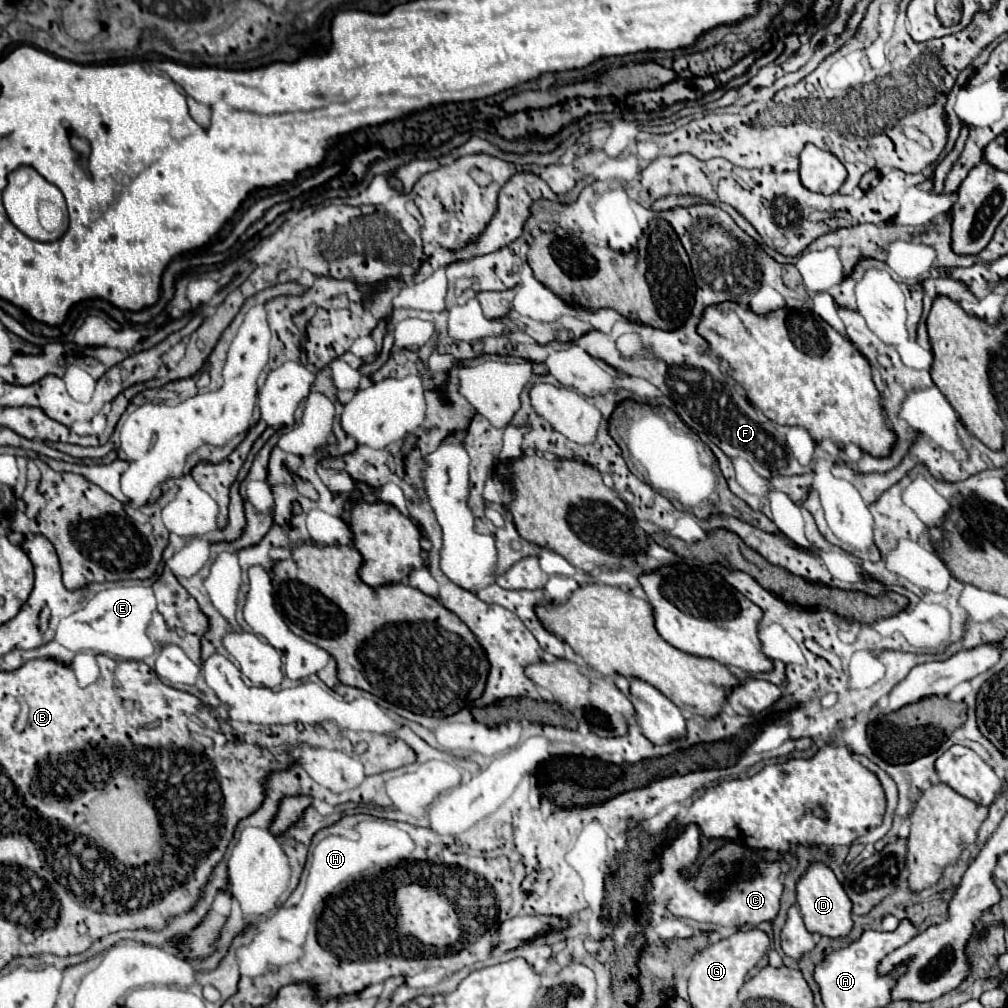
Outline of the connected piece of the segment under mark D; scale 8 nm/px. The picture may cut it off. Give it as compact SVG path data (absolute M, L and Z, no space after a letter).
M810 861L806 873L796 883L796 897L798 897L798 907L808 931L814 931L826 937L842 937L852 929L852 917L850 917L852 903L848 895L844 893L842 885L838 883L834 871L828 867L828 863Z

